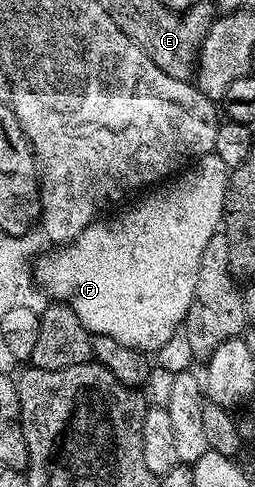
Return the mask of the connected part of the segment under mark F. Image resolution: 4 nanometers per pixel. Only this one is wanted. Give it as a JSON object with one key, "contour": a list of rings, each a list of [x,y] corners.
{"contour":[[[215,154],[200,157],[175,178],[145,191],[132,202],[137,204],[129,203],[120,210],[125,212],[109,215],[108,224],[97,222],[86,226],[75,242],[53,247],[53,252],[46,253],[44,257],[41,255],[34,264],[35,283],[45,297],[70,306],[70,310],[74,310],[76,317],[91,332],[114,338],[114,342],[122,342],[122,346],[130,346],[139,352],[155,354],[161,346],[170,342],[175,332],[181,331],[190,310],[202,250],[206,250],[206,242],[210,242],[210,238],[214,238],[214,234],[222,228],[229,175],[230,169],[222,158]]]}

